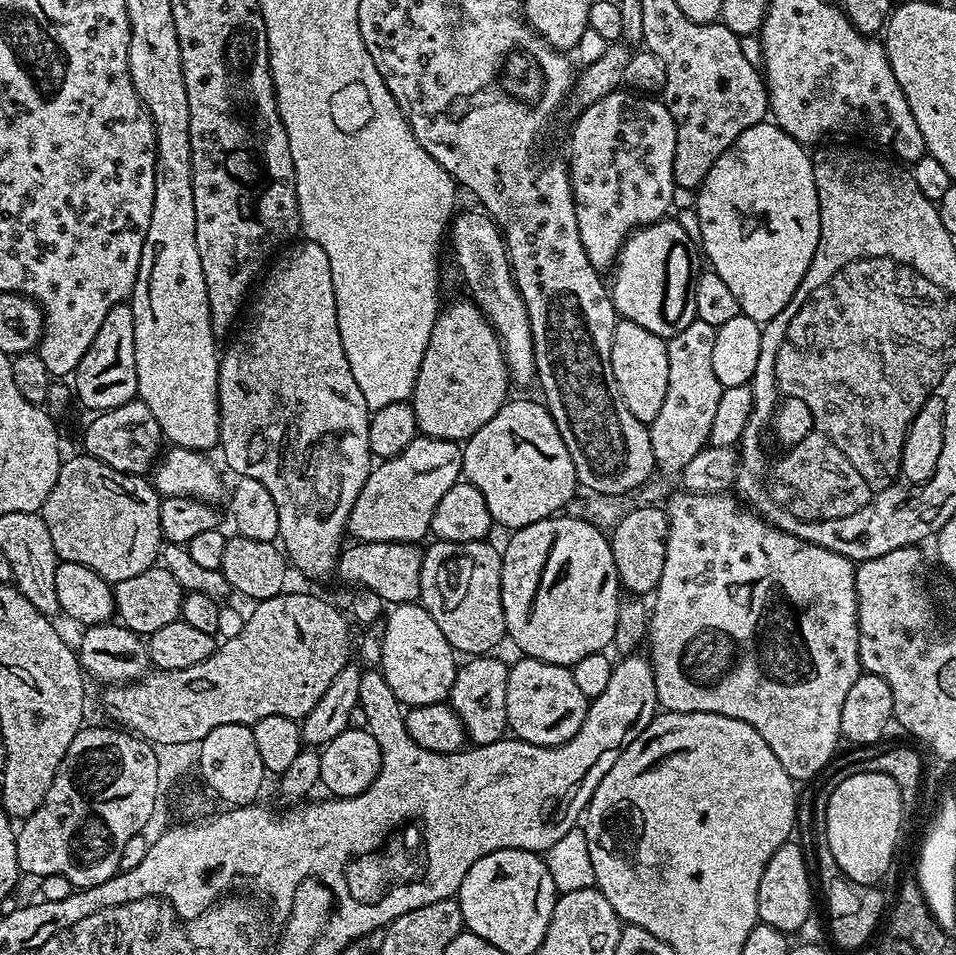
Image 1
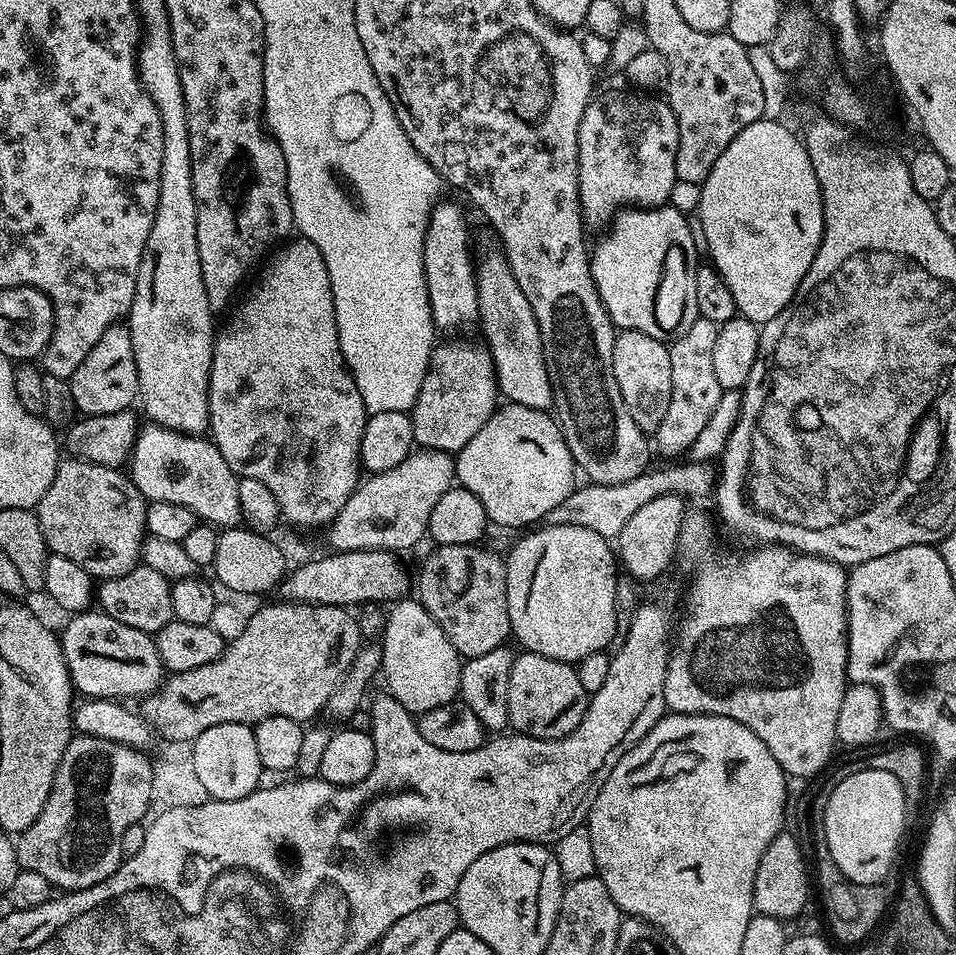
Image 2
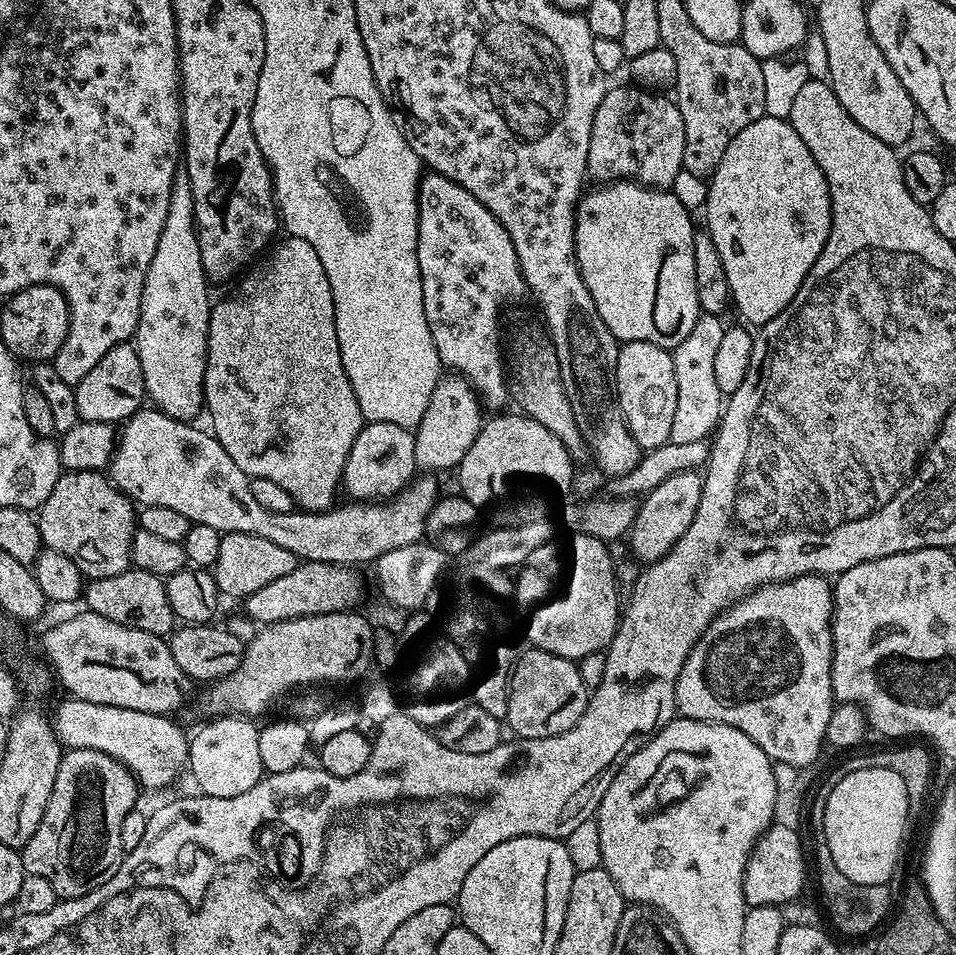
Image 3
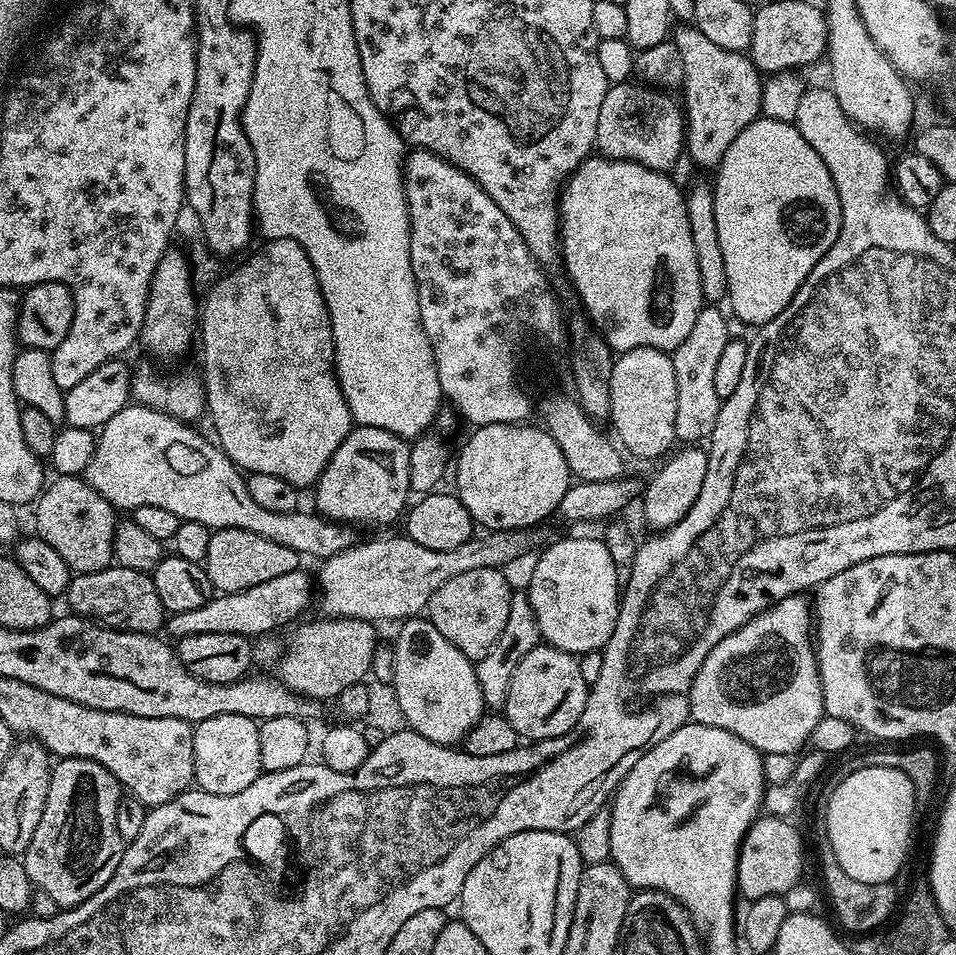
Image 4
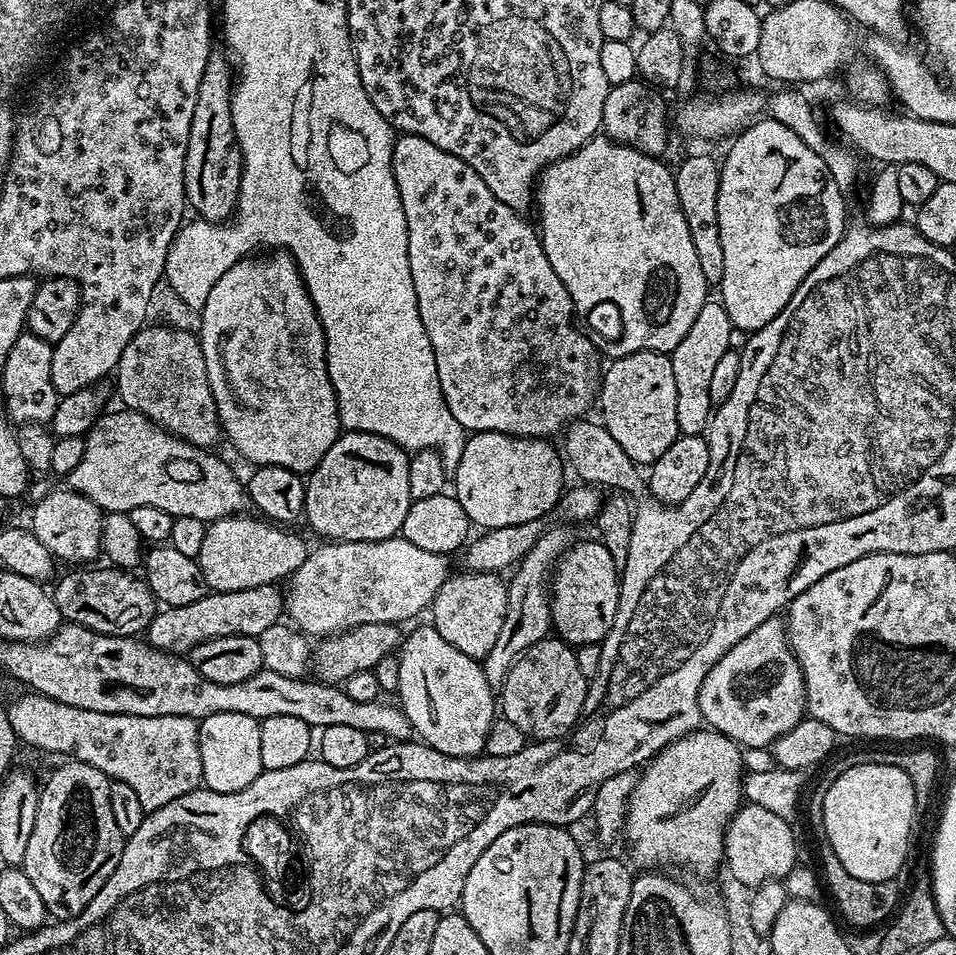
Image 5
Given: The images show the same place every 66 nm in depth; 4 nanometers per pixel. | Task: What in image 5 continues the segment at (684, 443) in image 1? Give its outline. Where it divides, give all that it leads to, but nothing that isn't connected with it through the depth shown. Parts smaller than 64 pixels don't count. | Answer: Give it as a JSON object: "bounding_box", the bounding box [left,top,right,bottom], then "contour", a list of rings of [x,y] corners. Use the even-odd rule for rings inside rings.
{"bounding_box":[672,298,734,436],"contour":[[[709,298],[704,301],[702,310],[698,310],[698,318],[686,330],[686,338],[678,342],[672,351],[672,365],[674,366],[674,386],[678,386],[678,426],[686,436],[701,435],[707,429],[714,411],[710,402],[710,381],[712,371],[722,354],[730,351],[728,344],[732,340],[734,329],[730,322],[730,314],[726,314],[719,299]]]}

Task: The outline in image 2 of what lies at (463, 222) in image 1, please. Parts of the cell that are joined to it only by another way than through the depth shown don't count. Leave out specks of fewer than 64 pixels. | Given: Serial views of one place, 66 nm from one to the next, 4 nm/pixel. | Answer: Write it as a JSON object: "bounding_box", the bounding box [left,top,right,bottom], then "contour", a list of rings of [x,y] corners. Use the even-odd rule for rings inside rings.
{"bounding_box":[476,251,553,410],"contour":[[[503,251],[488,252],[476,264],[476,289],[478,290],[478,328],[484,331],[483,343],[492,356],[496,368],[496,386],[507,403],[530,406],[534,410],[553,407],[552,383],[546,370],[542,350],[542,334],[538,334],[538,318],[522,294],[522,286],[514,278]]]}

